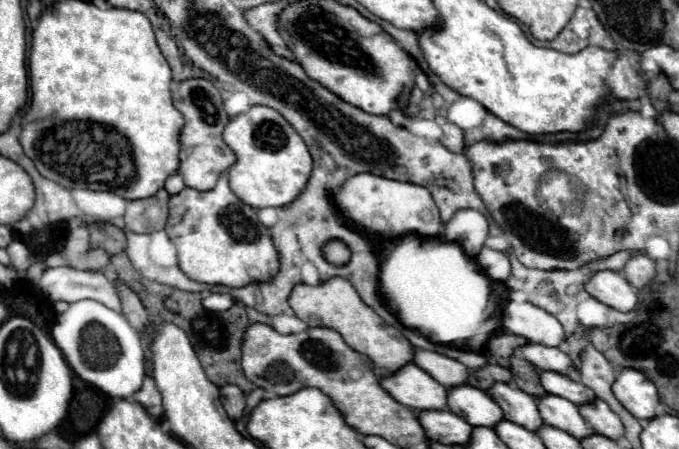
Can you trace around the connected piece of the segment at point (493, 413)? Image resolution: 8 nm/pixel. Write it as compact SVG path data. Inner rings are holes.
M472 385L448 387L448 409L474 427L492 427L502 421L502 409L490 399L488 393Z

